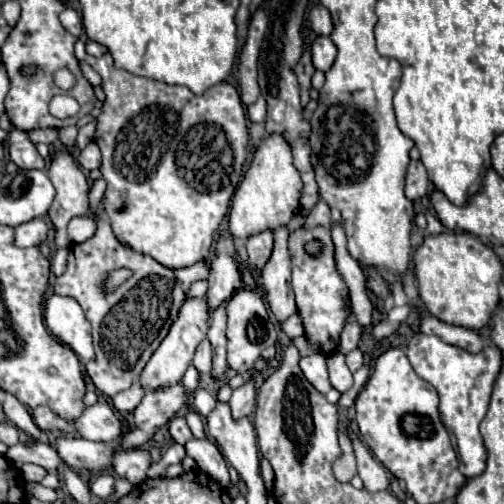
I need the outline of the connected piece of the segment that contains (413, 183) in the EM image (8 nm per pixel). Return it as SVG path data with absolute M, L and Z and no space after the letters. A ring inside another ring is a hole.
M410 160L408 174L406 174L406 196L410 200L418 200L428 192L428 174L420 160Z

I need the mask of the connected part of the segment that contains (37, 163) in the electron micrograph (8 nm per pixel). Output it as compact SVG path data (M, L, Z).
M12 130L10 132L10 158L12 162L18 164L22 170L46 170L44 158L38 154L36 146L28 140L28 134L22 130Z

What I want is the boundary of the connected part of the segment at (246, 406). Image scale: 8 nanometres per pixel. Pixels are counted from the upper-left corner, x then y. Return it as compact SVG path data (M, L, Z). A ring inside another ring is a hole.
M254 380L236 388L232 392L232 398L230 398L228 404L230 404L234 420L250 416L254 412L254 406L256 406L256 384L254 384Z

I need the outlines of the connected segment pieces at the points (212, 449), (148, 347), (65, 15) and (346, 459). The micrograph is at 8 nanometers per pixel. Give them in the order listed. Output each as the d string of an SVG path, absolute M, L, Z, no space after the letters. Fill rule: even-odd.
M192 438L188 444L186 444L186 454L192 456L198 464L198 468L208 474L214 482L218 482L220 486L228 486L230 478L228 478L228 466L226 466L226 460L224 456L220 454L218 446L214 442L210 442L208 438L204 440L198 440L198 438Z
M108 218L98 220L98 230L92 238L70 246L68 268L60 278L56 278L54 292L76 298L88 322L92 324L96 356L84 362L84 368L102 394L112 398L114 394L128 390L138 380L142 368L166 338L170 326L180 314L182 304L188 300L190 284L206 280L208 272L210 268L206 260L174 270L162 266L148 254L126 250L114 236ZM122 266L134 272L132 278L126 280L126 284L122 284L118 292L104 296L100 290L104 276L110 270Z
M66 8L62 14L60 14L60 22L62 22L62 26L72 34L72 36L76 36L76 38L80 38L80 34L82 34L82 20L80 20L80 16L72 10L72 8Z
M340 432L340 448L342 454L333 463L334 476L338 482L350 482L350 478L356 474L356 456L350 438L344 432Z

